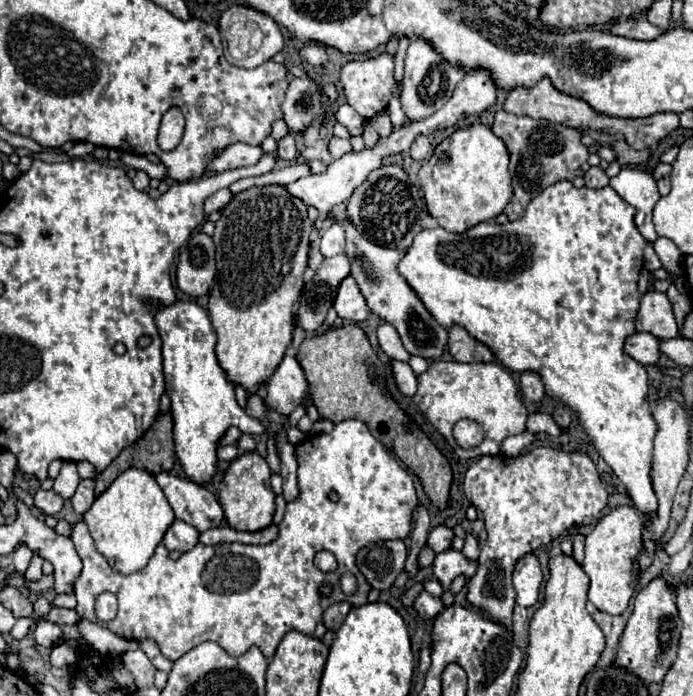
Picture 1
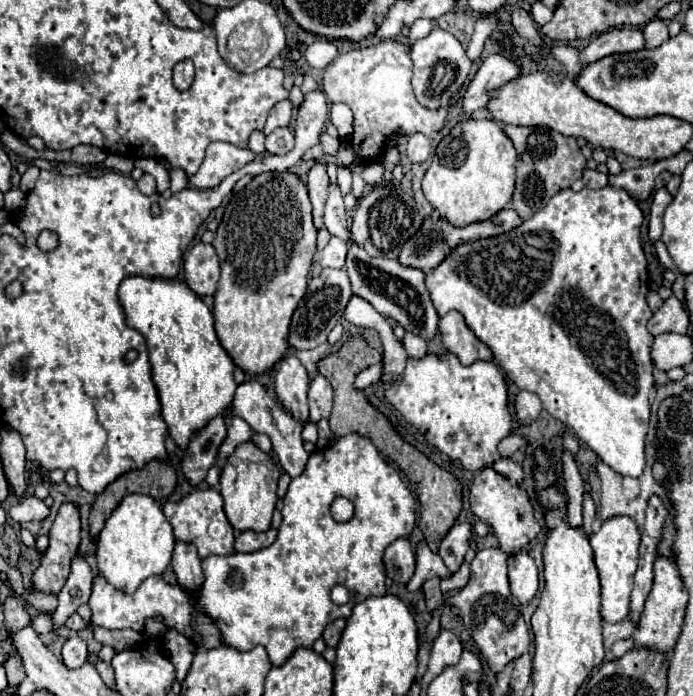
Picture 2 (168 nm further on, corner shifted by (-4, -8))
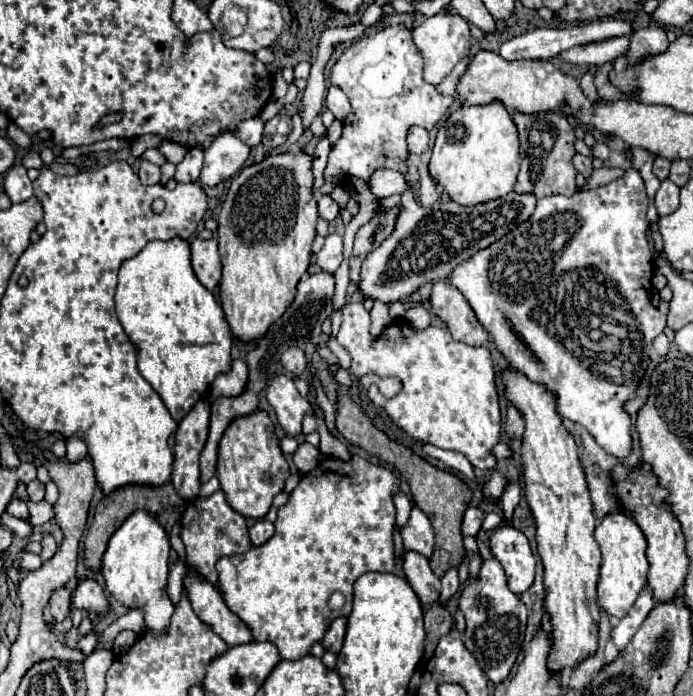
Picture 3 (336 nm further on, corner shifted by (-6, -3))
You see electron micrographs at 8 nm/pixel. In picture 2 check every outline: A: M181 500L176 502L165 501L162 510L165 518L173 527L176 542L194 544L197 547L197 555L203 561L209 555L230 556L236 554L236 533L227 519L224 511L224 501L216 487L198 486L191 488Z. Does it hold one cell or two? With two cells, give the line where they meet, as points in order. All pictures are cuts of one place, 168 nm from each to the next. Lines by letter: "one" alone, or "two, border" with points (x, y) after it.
A: one

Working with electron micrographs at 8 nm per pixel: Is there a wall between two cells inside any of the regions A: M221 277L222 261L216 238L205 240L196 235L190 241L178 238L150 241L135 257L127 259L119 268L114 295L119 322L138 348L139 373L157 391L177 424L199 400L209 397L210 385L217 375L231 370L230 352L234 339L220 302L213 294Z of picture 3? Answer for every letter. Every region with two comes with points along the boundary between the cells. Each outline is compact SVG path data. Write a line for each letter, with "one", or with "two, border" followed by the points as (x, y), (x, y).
A: two, border (189, 241), (189, 259), (194, 275), (212, 293)

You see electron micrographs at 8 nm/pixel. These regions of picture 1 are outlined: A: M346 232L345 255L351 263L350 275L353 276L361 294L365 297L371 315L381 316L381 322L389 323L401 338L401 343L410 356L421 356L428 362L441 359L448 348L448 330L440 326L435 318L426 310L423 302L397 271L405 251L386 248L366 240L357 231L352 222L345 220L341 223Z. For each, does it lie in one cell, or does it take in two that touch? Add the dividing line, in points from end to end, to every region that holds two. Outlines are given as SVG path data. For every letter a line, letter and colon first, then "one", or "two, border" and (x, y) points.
A: one

